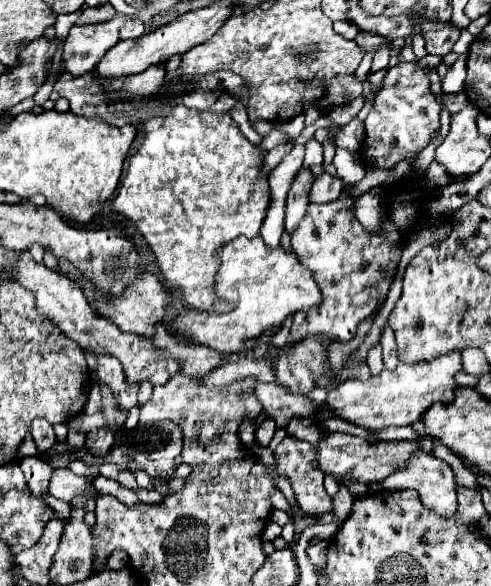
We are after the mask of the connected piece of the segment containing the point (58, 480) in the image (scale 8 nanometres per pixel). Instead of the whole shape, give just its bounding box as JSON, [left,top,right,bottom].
[49,469,97,501]

